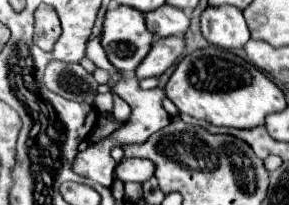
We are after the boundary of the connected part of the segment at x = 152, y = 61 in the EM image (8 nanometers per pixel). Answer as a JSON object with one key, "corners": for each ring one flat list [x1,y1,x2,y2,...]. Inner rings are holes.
{"corners":[[183,36,173,38,155,38,151,44,149,54,143,58,143,62,137,66,135,76,139,80,143,78,157,78,161,76,171,64,177,64,183,56,185,40]]}

